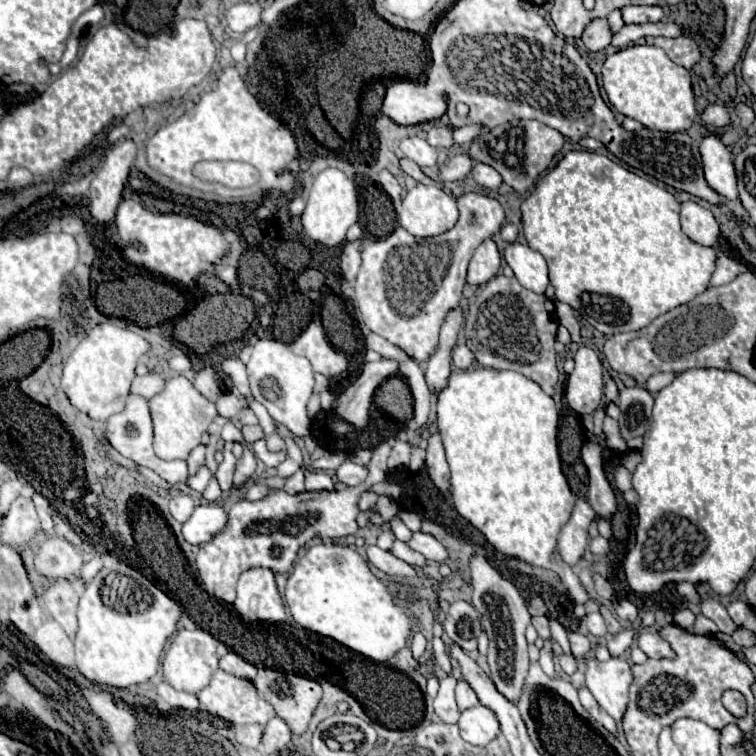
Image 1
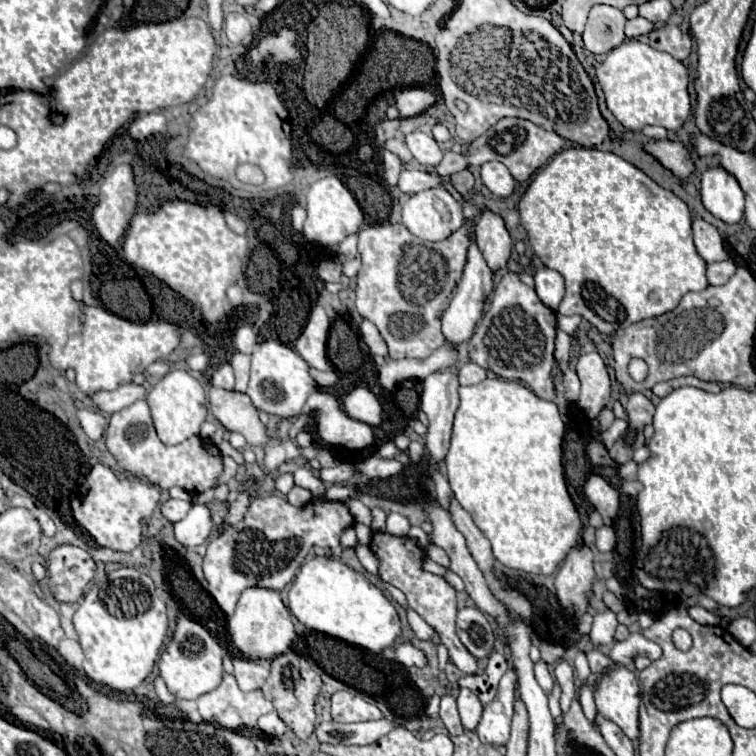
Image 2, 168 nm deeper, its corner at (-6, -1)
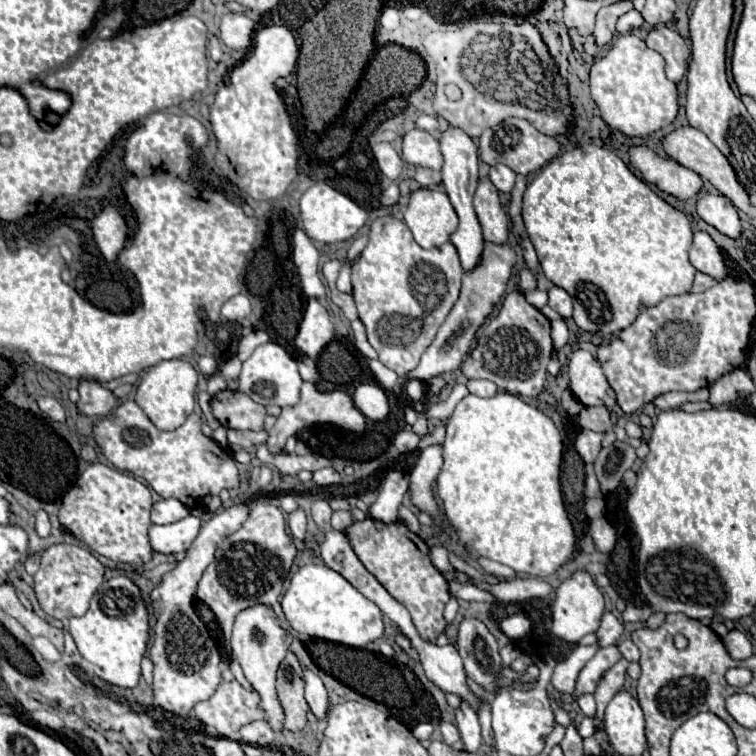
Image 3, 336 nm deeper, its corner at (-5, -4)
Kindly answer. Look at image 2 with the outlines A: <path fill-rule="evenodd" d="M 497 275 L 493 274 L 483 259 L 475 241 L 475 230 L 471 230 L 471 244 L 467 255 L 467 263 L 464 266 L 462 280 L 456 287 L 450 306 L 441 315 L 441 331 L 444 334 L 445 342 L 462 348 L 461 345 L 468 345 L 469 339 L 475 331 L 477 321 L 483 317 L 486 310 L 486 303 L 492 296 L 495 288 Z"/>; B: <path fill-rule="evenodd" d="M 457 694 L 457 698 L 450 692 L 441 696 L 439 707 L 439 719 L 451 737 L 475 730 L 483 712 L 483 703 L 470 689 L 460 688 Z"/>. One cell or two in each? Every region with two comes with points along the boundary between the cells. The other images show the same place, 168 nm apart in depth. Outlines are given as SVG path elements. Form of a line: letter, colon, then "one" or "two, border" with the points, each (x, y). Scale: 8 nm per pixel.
A: one
B: two, border (457, 698), (459, 719), (465, 729)

